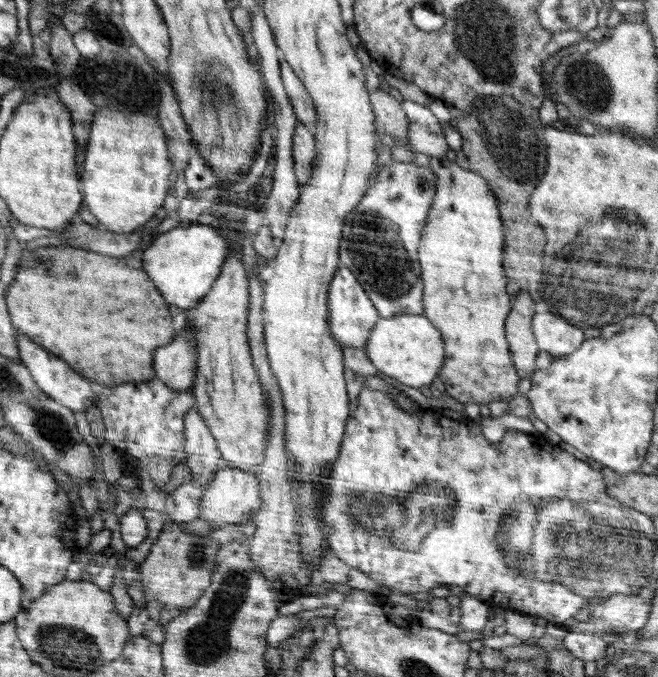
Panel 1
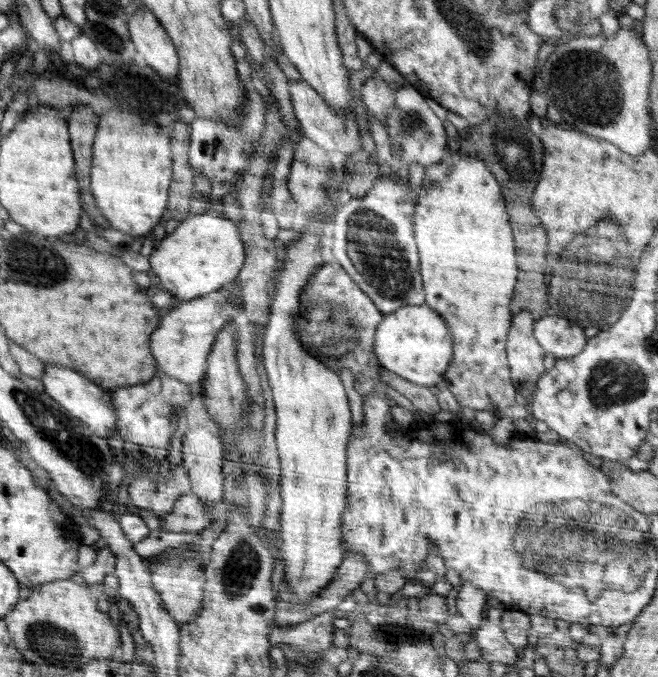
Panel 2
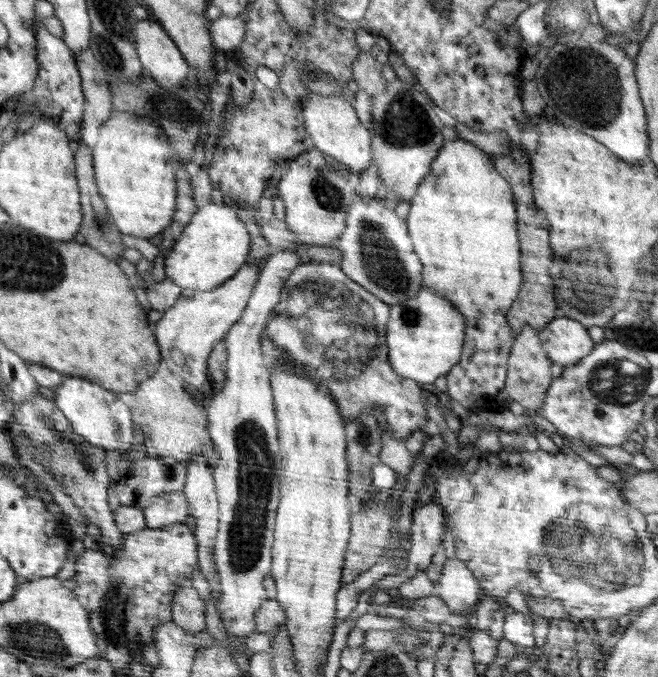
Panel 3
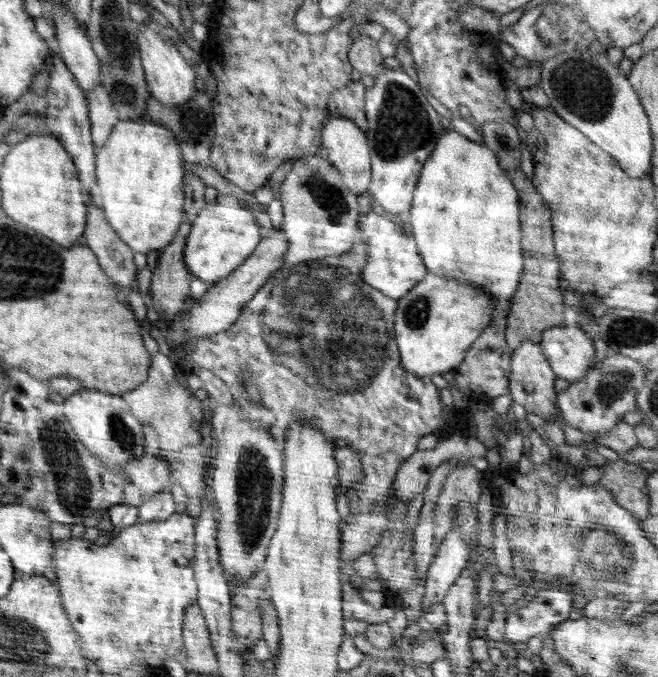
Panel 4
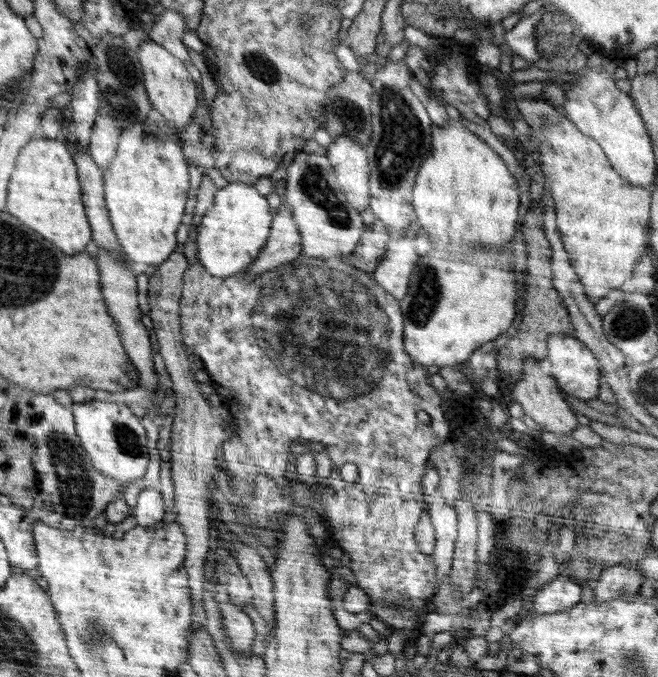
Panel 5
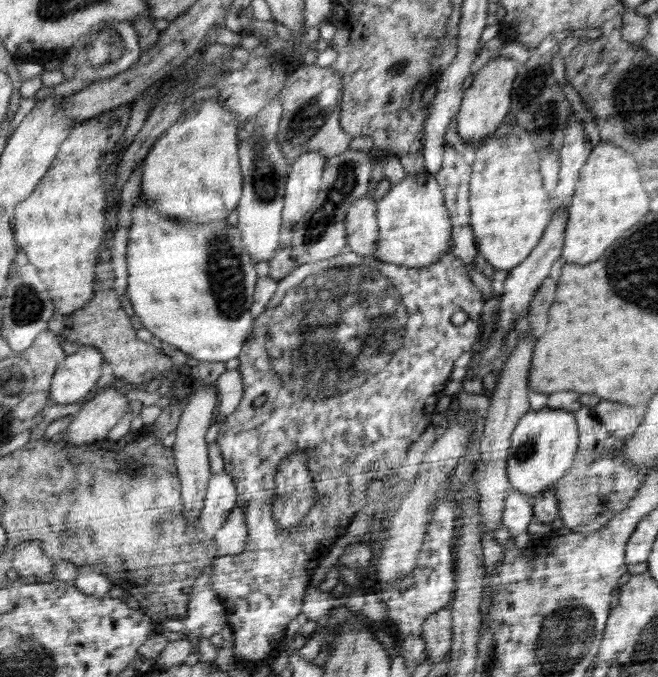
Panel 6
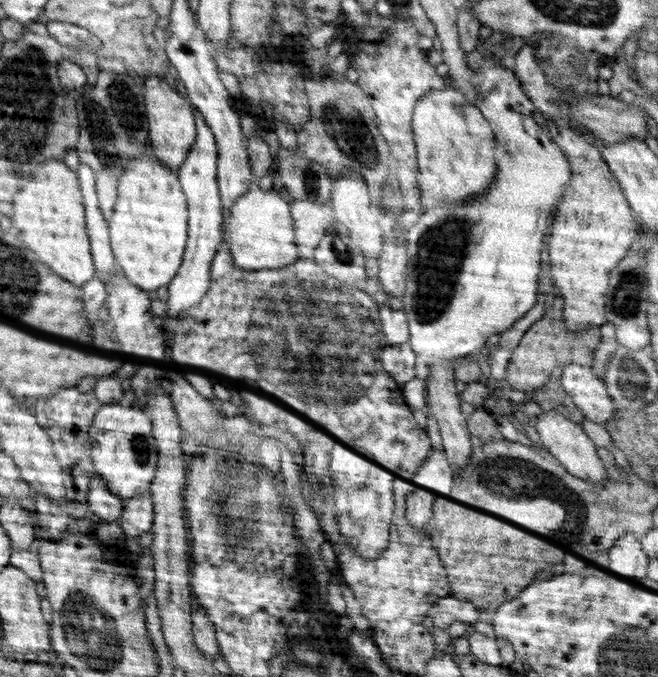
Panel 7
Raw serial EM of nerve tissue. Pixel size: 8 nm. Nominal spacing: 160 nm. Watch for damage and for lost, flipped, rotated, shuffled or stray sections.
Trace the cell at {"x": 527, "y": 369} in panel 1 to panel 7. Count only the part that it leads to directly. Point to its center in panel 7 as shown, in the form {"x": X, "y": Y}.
{"x": 568, "y": 442}

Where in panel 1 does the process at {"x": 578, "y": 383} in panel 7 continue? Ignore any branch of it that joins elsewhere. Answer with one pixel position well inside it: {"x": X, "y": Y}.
{"x": 555, "y": 336}

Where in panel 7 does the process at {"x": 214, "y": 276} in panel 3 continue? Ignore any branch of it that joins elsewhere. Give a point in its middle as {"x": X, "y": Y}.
{"x": 260, "y": 232}

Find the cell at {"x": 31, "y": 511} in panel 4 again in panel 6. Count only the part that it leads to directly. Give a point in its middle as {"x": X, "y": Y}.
{"x": 636, "y": 549}

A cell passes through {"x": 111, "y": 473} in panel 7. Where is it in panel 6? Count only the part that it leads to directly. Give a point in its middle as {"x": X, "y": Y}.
{"x": 541, "y": 446}

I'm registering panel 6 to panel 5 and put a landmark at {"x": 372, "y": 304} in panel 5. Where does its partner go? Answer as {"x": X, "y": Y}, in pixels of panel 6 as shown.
{"x": 285, "y": 304}

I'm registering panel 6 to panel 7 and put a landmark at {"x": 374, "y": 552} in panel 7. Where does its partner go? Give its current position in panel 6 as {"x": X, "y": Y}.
{"x": 286, "y": 559}

